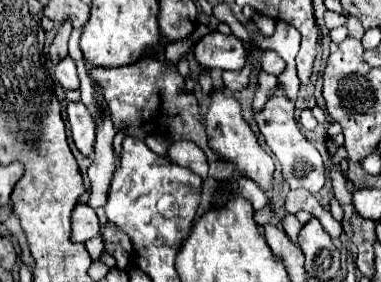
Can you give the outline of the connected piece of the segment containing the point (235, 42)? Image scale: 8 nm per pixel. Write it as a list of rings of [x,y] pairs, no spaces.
[[[204,36],[194,46],[194,56],[204,68],[242,70],[250,52],[238,36]]]

